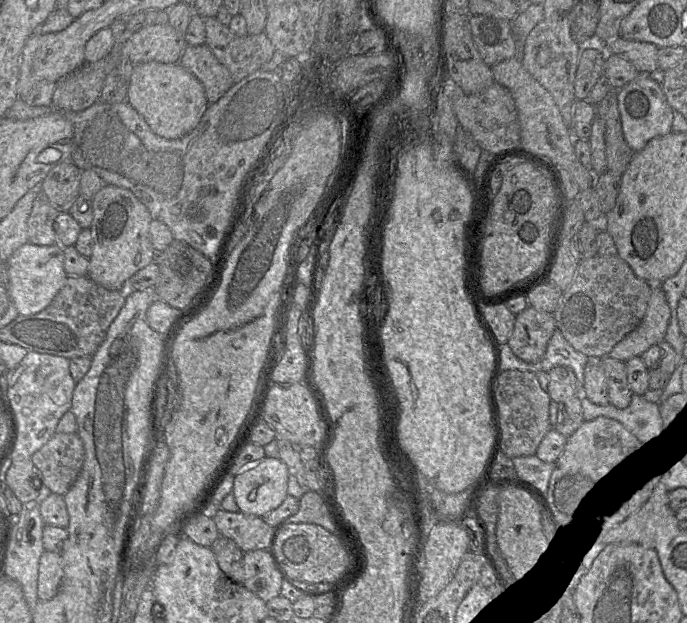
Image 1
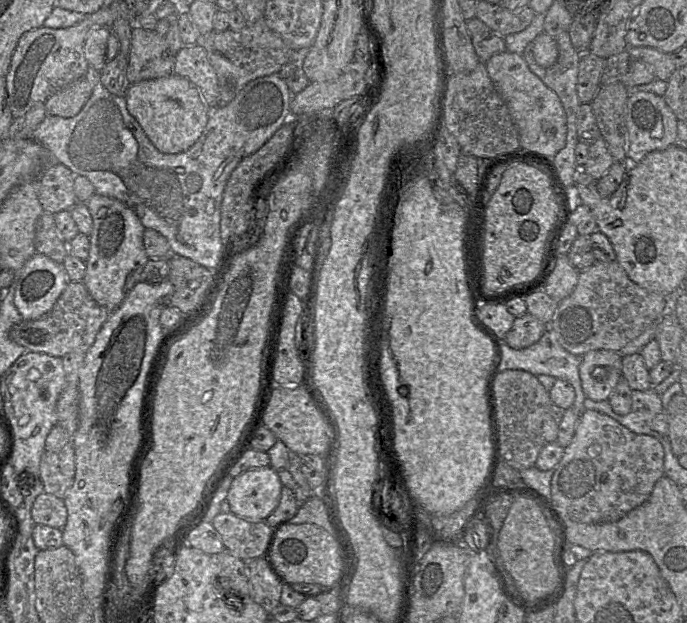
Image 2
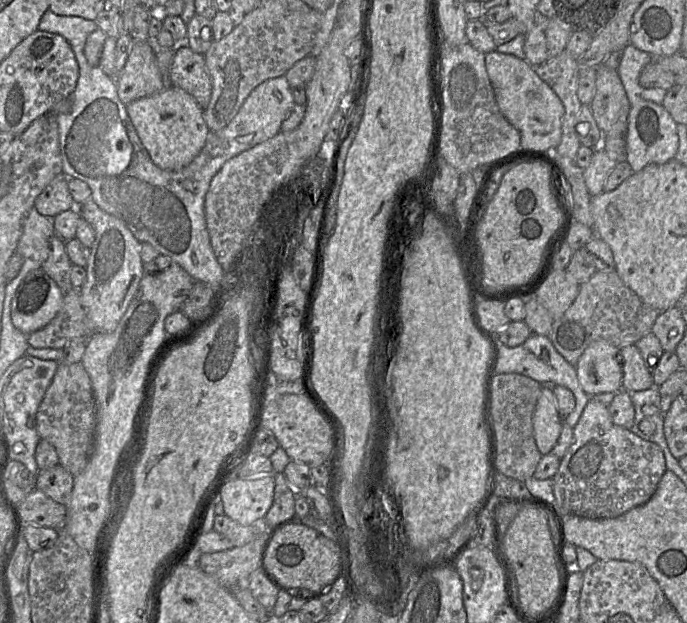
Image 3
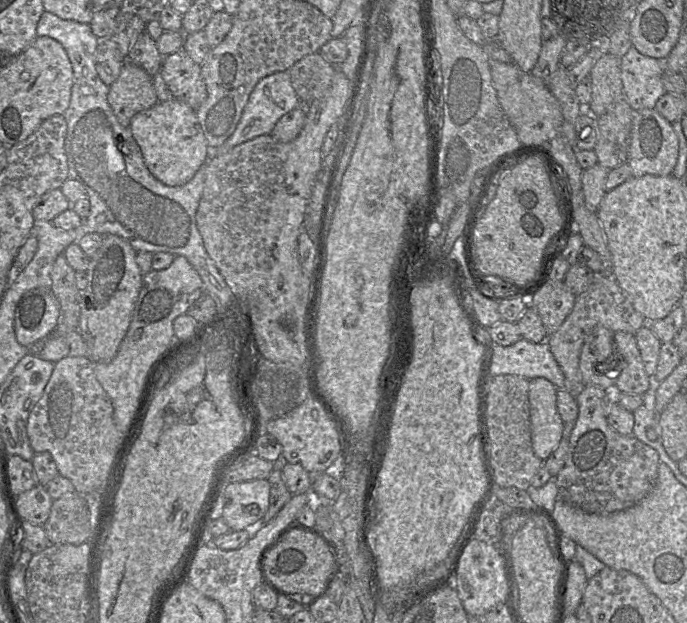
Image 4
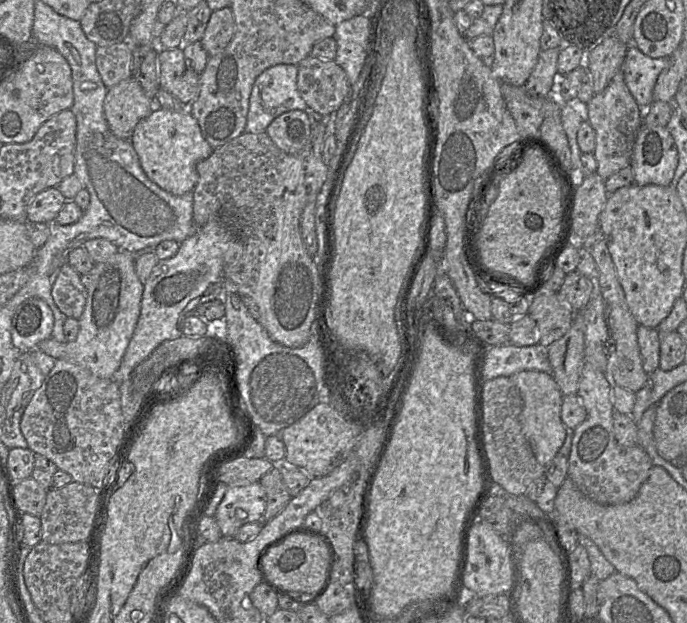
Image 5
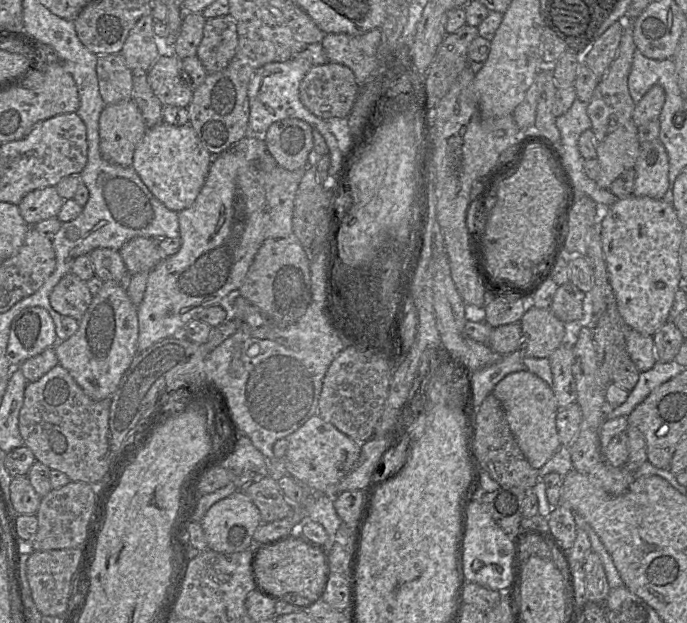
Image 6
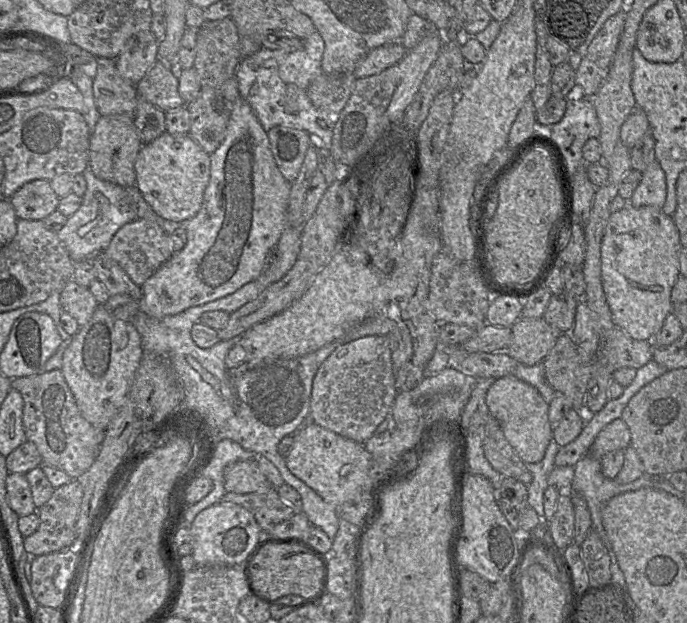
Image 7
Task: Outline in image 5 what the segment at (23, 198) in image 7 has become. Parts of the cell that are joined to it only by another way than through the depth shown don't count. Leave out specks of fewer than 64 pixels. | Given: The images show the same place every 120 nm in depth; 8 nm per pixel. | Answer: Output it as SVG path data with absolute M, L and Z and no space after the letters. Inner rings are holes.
M57 187L39 192L29 203L26 210L26 222L55 223L56 216L66 202Z

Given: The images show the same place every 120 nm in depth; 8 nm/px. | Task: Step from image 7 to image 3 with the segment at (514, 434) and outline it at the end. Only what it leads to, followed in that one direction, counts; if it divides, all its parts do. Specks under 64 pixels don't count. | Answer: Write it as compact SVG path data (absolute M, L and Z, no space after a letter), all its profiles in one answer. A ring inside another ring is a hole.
M541 385L533 414L534 439L542 455L549 454L556 445L561 430L562 416L558 412L553 390Z

